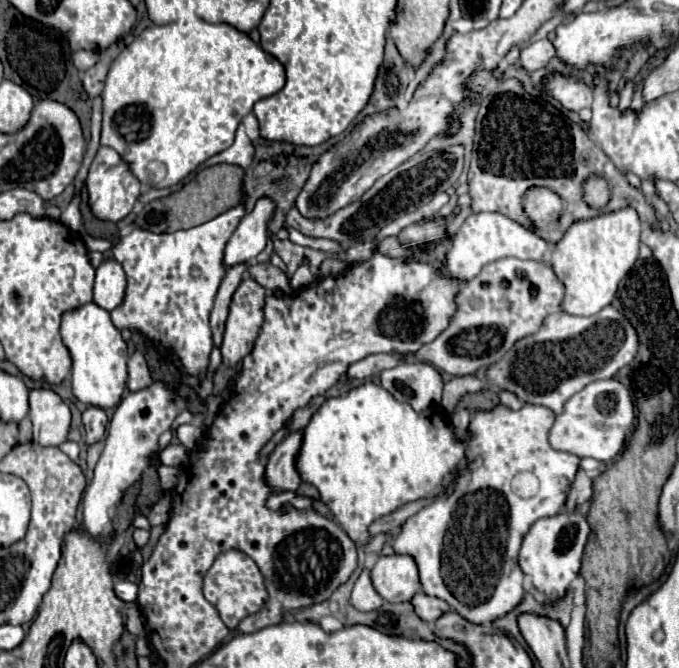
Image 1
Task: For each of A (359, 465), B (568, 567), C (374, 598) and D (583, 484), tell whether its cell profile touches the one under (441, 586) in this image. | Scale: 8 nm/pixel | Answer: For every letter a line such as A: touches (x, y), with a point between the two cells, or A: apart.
A: touches (466, 448)
B: touches (525, 534)
C: apart
D: touches (569, 491)

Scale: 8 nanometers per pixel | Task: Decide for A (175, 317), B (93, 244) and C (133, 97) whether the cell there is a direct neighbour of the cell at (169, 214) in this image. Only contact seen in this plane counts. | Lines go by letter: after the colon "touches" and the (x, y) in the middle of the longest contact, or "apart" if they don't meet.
A: touches (187, 228)
B: apart
C: touches (191, 174)

